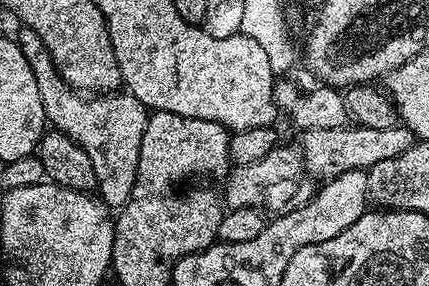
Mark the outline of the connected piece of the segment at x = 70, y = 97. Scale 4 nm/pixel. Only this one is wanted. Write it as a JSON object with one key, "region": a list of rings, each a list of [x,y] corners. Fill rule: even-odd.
{"region":[[[20,27],[18,31],[17,43],[21,54],[25,54],[25,62],[29,62],[33,70],[33,78],[37,78],[37,94],[41,94],[41,106],[47,115],[48,125],[54,131],[73,138],[73,142],[89,154],[89,162],[93,162],[93,170],[97,170],[98,199],[108,208],[118,210],[119,200],[133,194],[148,109],[130,94],[95,94],[88,98],[82,91],[75,91],[62,80],[38,34],[32,28]]]}

